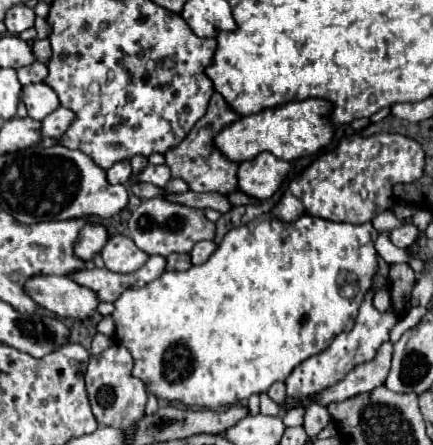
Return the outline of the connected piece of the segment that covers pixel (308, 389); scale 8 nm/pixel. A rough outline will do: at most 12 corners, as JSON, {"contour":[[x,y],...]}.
{"contour":[[368,291],[354,327],[286,379],[288,397],[308,397],[374,359],[398,321],[376,311]]}

